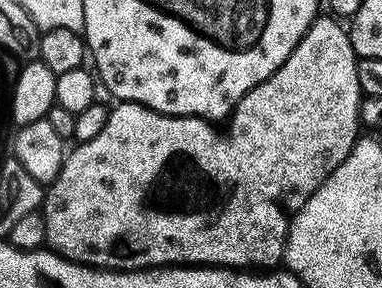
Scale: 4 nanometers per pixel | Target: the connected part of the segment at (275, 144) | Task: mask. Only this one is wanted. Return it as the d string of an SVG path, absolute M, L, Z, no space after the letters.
M335 17L317 18L312 24L312 28L306 33L306 37L296 46L292 56L288 58L282 65L282 69L278 69L264 82L258 85L249 93L242 102L236 106L236 110L230 116L230 122L227 124L228 135L219 135L215 131L213 124L206 119L187 119L185 115L159 115L158 112L152 111L149 107L143 107L141 103L120 103L111 108L108 120L106 121L106 129L102 129L102 133L98 133L98 137L94 137L94 141L89 143L81 143L75 149L76 152L69 154L64 160L64 168L54 182L47 188L44 196L44 205L42 208L42 216L44 215L44 235L48 238L47 246L56 254L61 255L63 259L69 259L75 263L81 263L87 267L96 267L99 271L152 271L156 267L226 267L229 269L276 269L284 263L284 254L286 253L286 245L288 244L288 234L292 228L292 220L295 219L297 213L302 211L310 201L310 197L314 197L314 193L318 193L318 189L326 182L337 169L344 164L346 157L350 155L356 144L362 138L362 92L358 85L358 65L360 60L356 57L356 50L352 44L351 34L346 30L345 24Z

